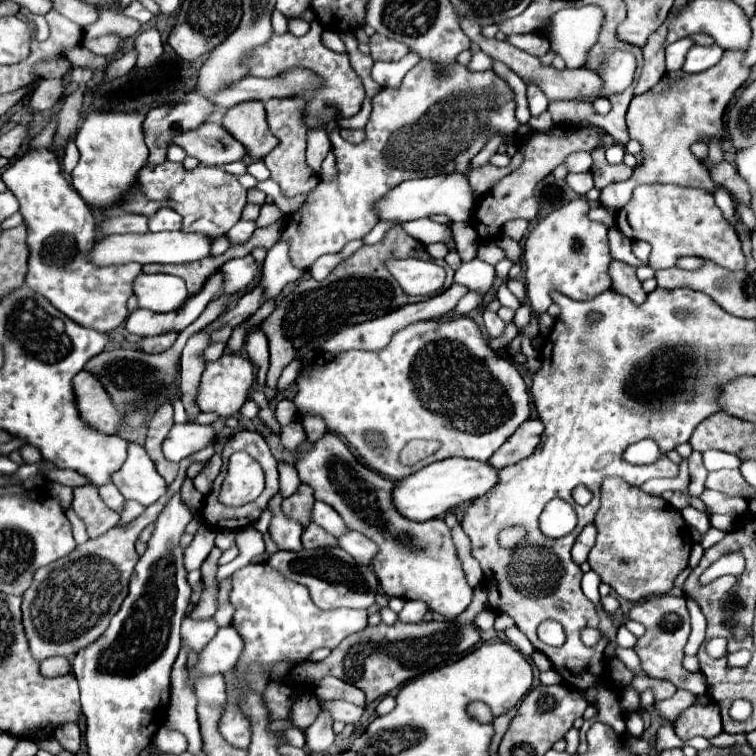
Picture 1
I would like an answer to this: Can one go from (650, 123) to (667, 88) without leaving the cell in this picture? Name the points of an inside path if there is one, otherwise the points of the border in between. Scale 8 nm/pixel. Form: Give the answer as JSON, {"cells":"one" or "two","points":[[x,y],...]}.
{"cells":"one","points":[[668,110]]}

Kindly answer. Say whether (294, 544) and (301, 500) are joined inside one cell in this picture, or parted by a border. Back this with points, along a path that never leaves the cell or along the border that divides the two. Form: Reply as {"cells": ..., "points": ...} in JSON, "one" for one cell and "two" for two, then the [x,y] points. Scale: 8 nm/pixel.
{"cells":"two","points":[[284,498],[282,503],[283,512],[288,516],[288,518],[292,518],[293,520],[299,521],[304,527]]}

